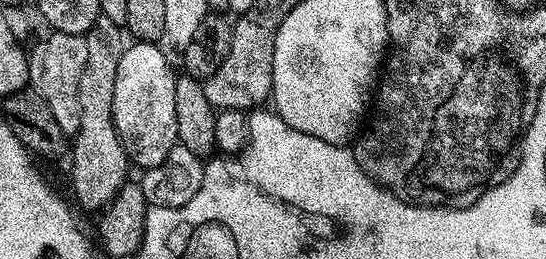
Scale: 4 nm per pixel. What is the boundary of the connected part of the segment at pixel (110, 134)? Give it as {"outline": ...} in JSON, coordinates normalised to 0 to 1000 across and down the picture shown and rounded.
{"outline":[[[185,62],[176,77],[176,93],[168,93],[168,108],[154,135],[158,166],[161,170],[161,232],[154,232],[154,278],[147,278],[147,494],[143,514],[134,529],[132,541],[132,595],[136,579],[136,614],[128,625],[128,687],[136,699],[136,749],[152,780],[154,792],[172,803],[192,799],[194,784],[201,780],[203,768],[216,749],[218,734],[223,730],[225,710],[234,695],[234,672],[231,672],[231,641],[234,645],[234,614],[231,602],[229,571],[223,568],[220,525],[214,521],[212,479],[207,475],[205,440],[205,394],[211,367],[211,313],[212,313],[212,263],[218,259],[222,208],[227,189],[227,158],[223,162],[223,131],[227,147],[225,104],[205,93],[205,77],[189,69]]]}

